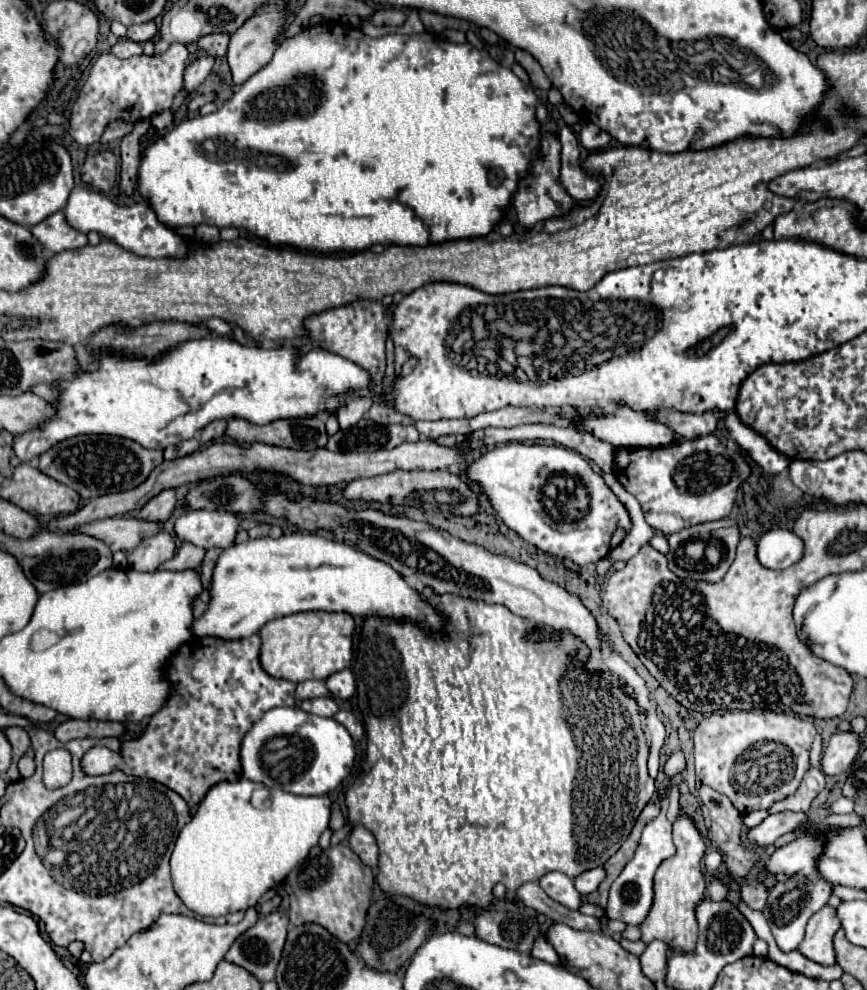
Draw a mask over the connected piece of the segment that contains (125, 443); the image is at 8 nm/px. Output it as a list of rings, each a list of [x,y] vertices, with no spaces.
[[[76,435],[56,443],[52,449],[42,453],[38,457],[38,469],[44,475],[74,489],[82,499],[94,499],[140,485],[162,461],[162,451],[146,449],[132,439],[114,435]]]

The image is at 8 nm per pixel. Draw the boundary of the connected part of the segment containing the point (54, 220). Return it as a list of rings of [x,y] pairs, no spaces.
[[[62,211],[50,215],[42,223],[34,225],[32,235],[44,245],[48,253],[62,253],[68,249],[78,249],[88,243],[88,237],[78,229],[72,229]]]

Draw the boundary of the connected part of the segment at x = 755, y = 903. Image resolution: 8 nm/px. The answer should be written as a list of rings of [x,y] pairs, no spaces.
[[[756,883],[754,887],[744,887],[742,889],[742,899],[746,901],[746,905],[750,909],[758,909],[762,911],[762,907],[766,905],[766,897],[768,897],[768,891],[762,883]]]

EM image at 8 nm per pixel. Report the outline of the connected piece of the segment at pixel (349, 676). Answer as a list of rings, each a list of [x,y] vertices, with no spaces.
[[[342,669],[326,679],[326,687],[336,699],[350,699],[356,693],[355,676],[351,669]]]

